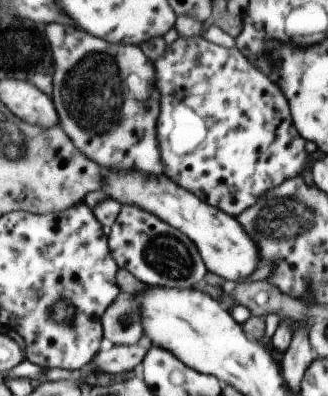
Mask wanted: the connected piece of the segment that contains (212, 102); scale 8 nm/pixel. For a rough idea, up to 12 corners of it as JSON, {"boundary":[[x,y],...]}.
{"boundary":[[235,47],[150,63],[167,178],[236,217],[310,156]]}

